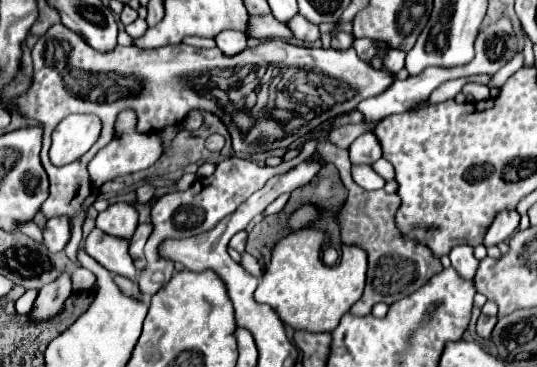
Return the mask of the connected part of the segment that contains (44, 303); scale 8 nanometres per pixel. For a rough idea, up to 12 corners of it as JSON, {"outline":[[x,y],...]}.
{"outline":[[71,274],[39,290],[33,320],[49,320],[71,294]]}

